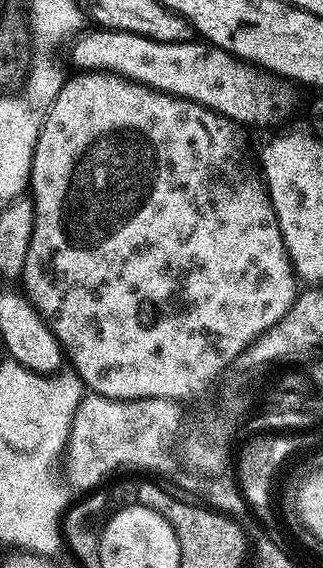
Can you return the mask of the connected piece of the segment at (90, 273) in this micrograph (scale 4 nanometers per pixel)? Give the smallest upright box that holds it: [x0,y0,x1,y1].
[21,71,297,401]

